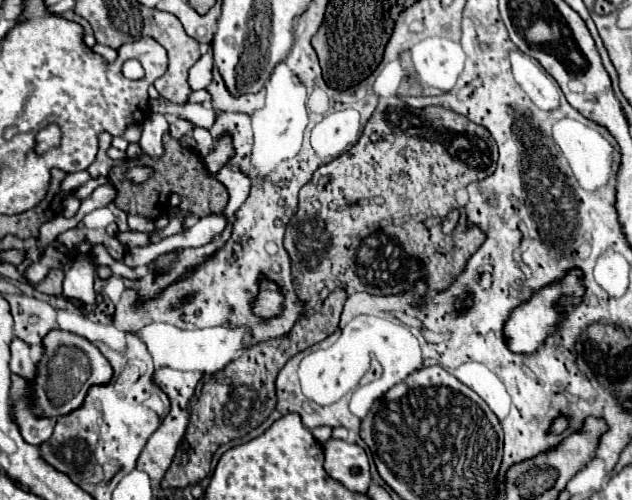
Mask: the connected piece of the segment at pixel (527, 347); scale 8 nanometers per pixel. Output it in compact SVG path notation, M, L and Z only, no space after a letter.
M579 269L569 271L569 275L563 281L541 289L525 305L521 305L513 311L511 319L505 325L505 337L507 337L509 349L513 349L515 353L533 353L533 351L537 351L537 345L541 345L541 341L549 335L549 331L553 331L557 327L557 321L561 321L561 315L555 313L555 301L561 295L569 295L575 301L581 301L583 289L581 289L581 271Z

